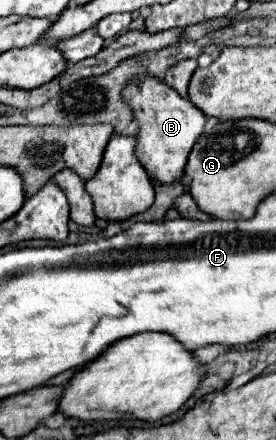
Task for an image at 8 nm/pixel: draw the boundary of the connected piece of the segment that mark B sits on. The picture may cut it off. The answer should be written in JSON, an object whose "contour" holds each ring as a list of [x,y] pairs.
{"contour":[[[148,74],[134,78],[134,82],[130,82],[122,90],[122,98],[132,108],[134,120],[138,122],[136,158],[140,160],[140,164],[154,180],[162,184],[180,180],[188,154],[206,124],[206,116],[202,114],[202,110],[198,110],[188,98],[182,98],[166,82],[160,82],[158,78],[152,78]]]}

